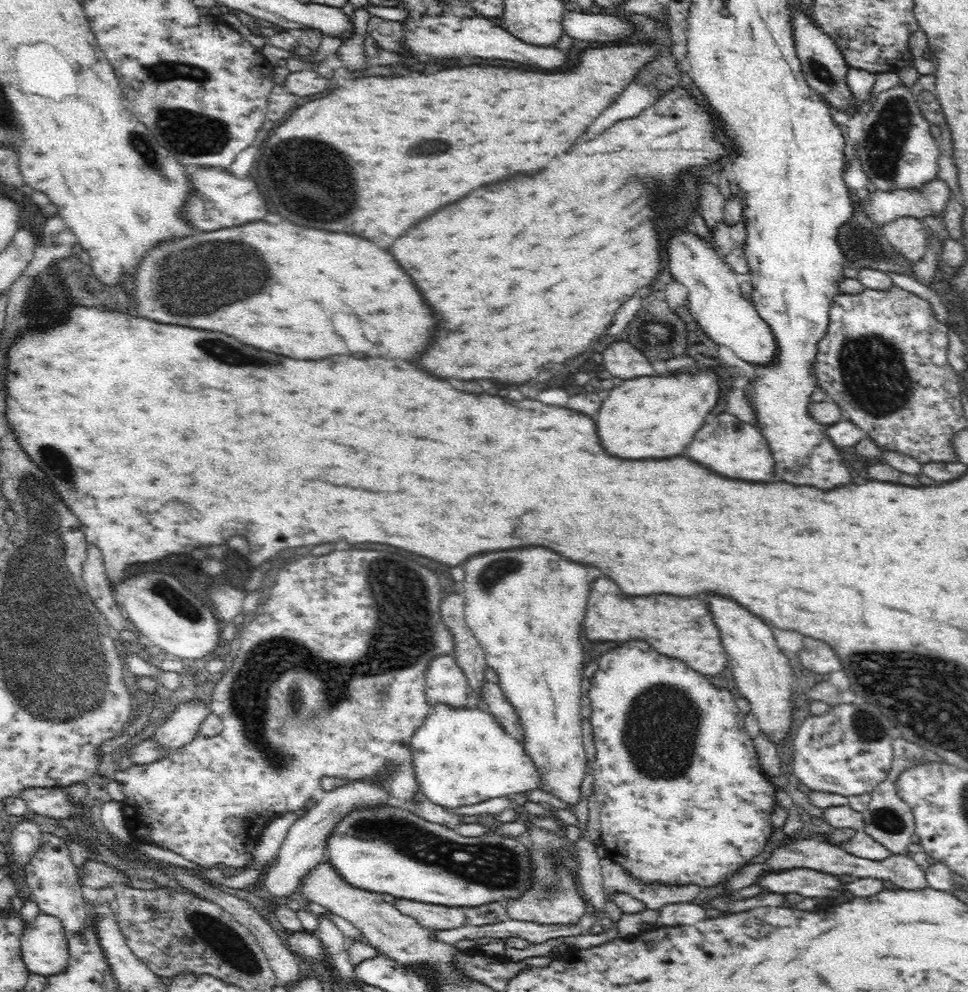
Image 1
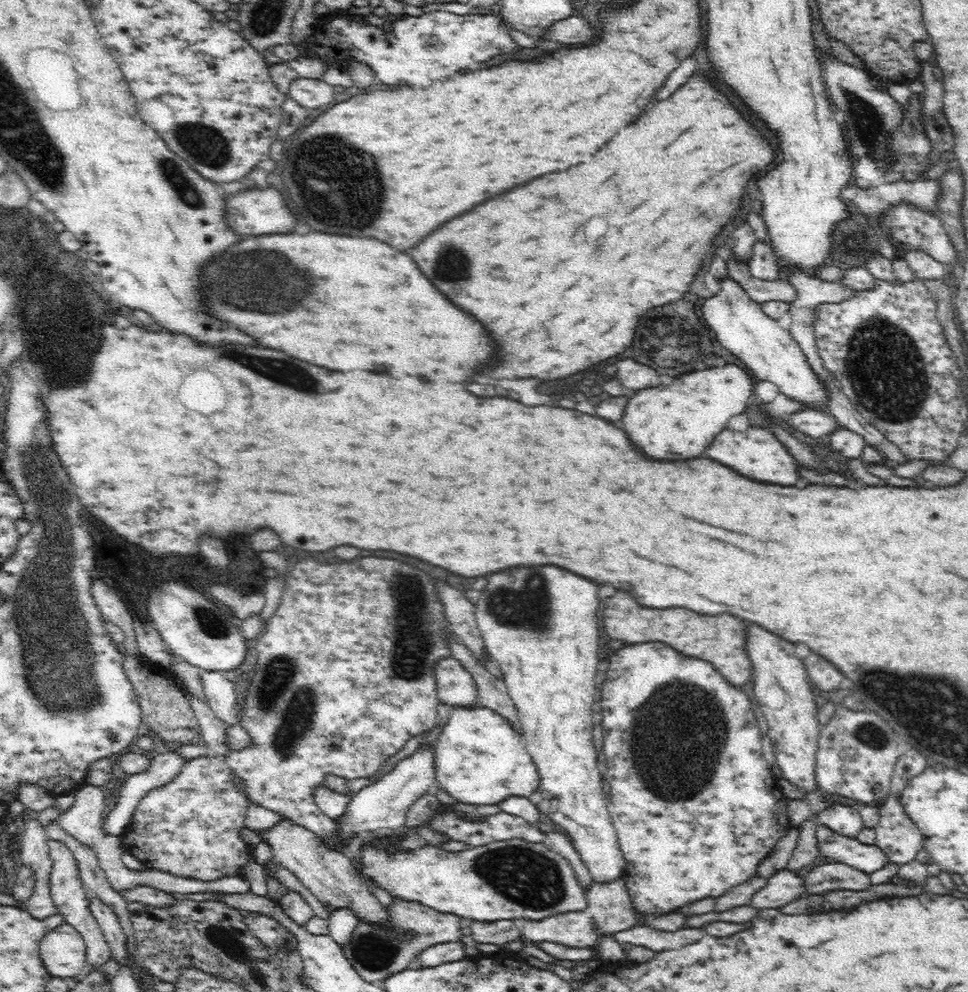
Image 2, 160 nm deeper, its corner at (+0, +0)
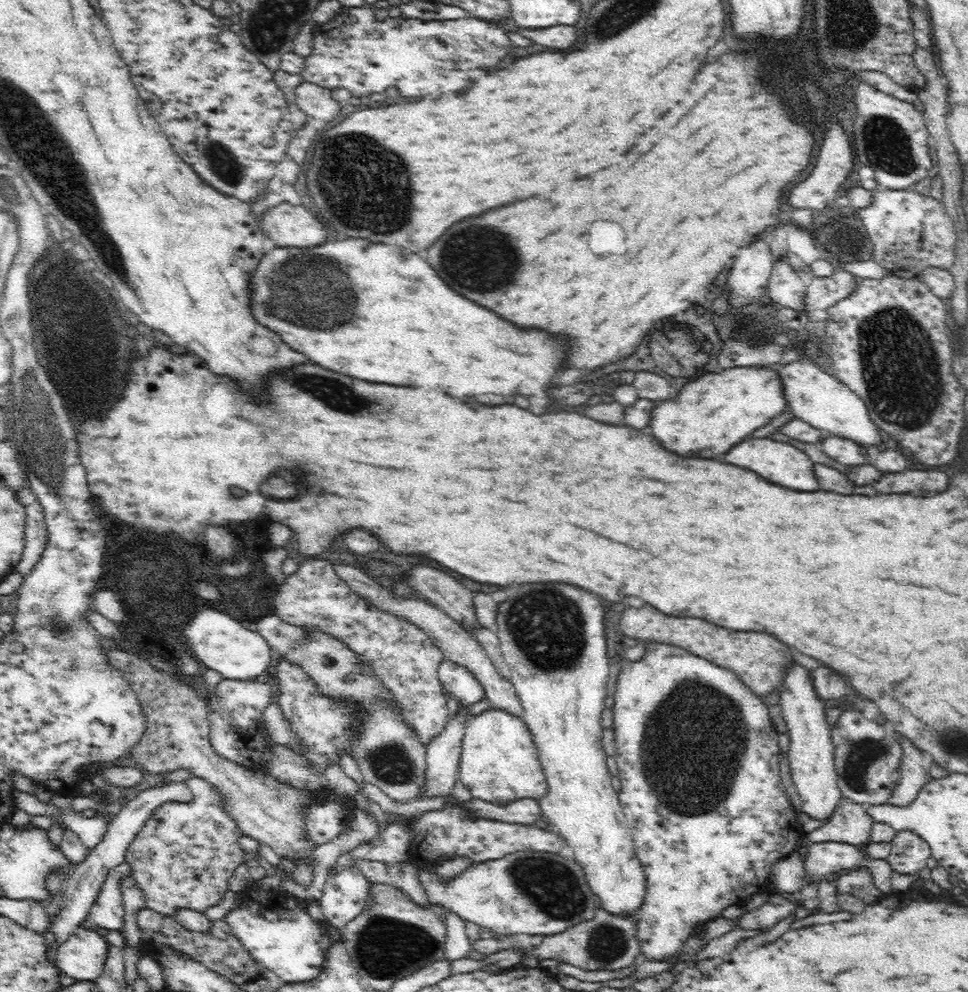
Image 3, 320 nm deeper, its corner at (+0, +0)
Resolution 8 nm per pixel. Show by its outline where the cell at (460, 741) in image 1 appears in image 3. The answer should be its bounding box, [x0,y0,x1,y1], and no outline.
[460,708,547,805]

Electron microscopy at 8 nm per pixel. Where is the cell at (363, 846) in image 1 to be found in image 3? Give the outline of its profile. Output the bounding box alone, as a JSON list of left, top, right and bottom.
[420,851,599,938]

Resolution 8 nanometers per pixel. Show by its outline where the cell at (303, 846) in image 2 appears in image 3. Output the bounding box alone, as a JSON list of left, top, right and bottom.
[104,642,316,888]

